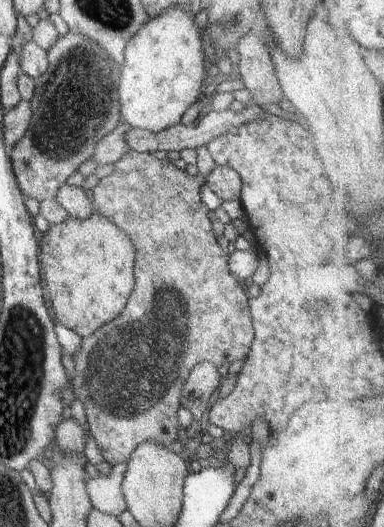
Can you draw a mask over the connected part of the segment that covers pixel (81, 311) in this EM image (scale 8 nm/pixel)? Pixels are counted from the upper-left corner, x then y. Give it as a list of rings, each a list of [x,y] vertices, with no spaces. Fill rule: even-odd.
[[[97,211],[84,220],[68,216],[57,225],[49,225],[39,247],[40,270],[49,289],[55,321],[84,338],[123,311],[135,283],[133,245],[111,221]]]

